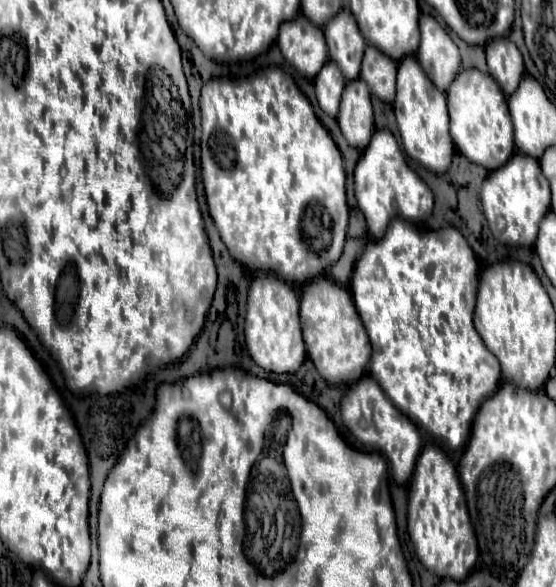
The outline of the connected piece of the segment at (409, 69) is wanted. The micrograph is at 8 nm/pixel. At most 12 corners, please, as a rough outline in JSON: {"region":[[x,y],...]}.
{"region":[[412,56],[394,114],[404,152],[434,174],[454,156],[446,96]]}

